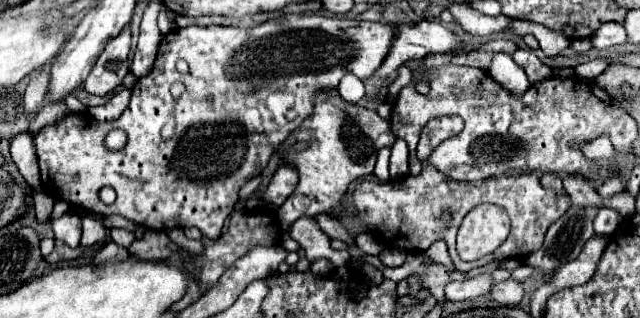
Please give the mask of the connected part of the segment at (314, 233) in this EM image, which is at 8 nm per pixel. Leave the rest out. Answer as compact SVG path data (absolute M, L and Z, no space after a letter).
M301 216L297 222L293 222L293 226L289 226L287 234L301 244L310 263L319 258L327 258L333 262L333 266L339 268L339 266L345 266L349 260L349 252L333 250L329 244L329 236L323 234L321 228L317 226L317 222L309 216Z

